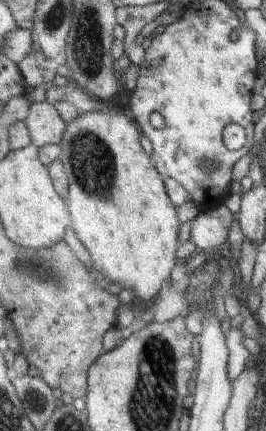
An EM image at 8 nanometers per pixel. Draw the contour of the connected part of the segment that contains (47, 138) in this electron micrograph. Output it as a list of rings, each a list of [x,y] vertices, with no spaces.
[[[47,101],[31,103],[26,122],[32,143],[38,148],[60,145],[66,134],[67,123],[54,104]]]

